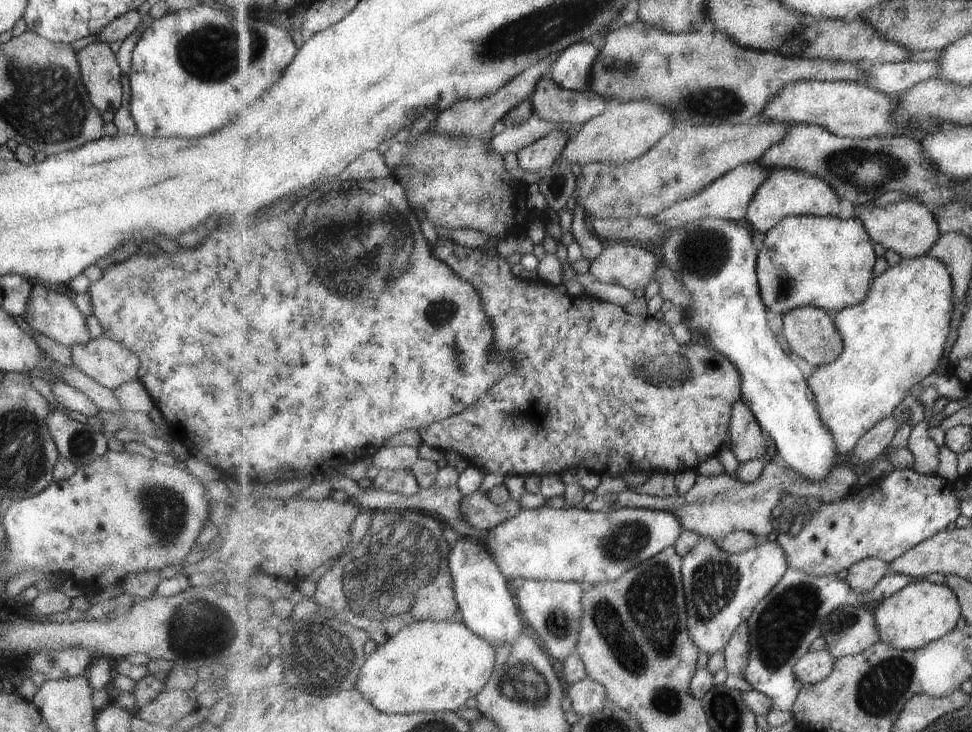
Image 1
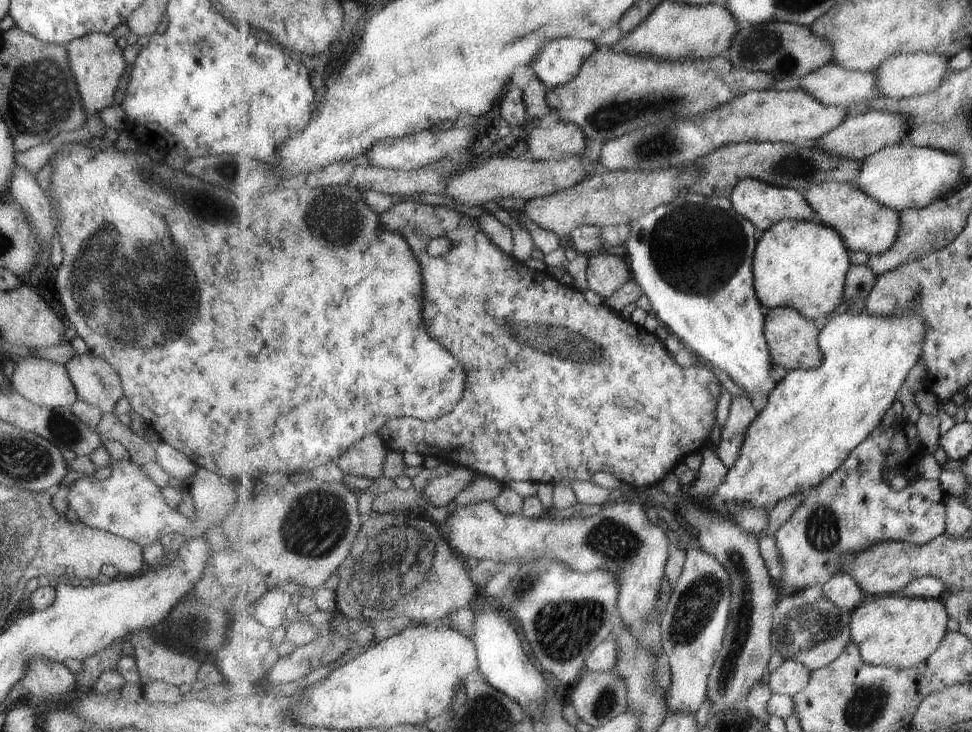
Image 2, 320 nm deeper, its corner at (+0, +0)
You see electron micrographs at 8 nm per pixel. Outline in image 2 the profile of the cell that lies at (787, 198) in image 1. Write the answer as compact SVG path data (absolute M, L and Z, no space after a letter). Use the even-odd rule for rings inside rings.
M755 178L739 181L729 200L732 201L732 205L741 216L756 225L760 233L768 231L785 219L819 222L816 210L808 203L804 193L792 188L776 187Z

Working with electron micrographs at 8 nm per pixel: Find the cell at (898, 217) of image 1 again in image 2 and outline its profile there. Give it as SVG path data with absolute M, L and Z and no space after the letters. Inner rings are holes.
M837 181L814 184L804 195L816 210L820 222L838 232L850 251L860 250L867 255L880 255L888 251L898 239L900 213L882 205L855 184Z

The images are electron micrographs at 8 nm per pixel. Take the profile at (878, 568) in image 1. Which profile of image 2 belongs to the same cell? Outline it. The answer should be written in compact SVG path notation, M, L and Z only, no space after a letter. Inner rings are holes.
M836 574L821 586L822 596L833 601L840 609L853 612L868 599L857 581L849 575Z

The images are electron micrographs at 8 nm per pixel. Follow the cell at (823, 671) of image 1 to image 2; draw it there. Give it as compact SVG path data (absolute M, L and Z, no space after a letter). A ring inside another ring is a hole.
M784 661L766 680L773 694L794 697L808 687L811 674L812 671L801 663Z

